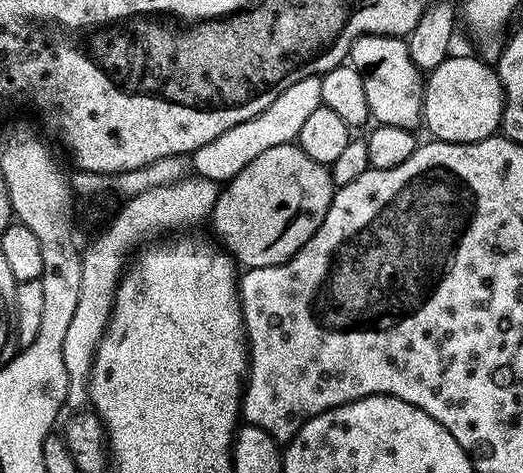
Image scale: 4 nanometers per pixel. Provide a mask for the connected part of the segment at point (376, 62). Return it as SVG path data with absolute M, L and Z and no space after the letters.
M368 33L352 44L350 63L362 75L362 87L366 87L366 103L371 120L376 125L415 130L424 107L425 78L422 70L412 61L407 40L404 37Z

